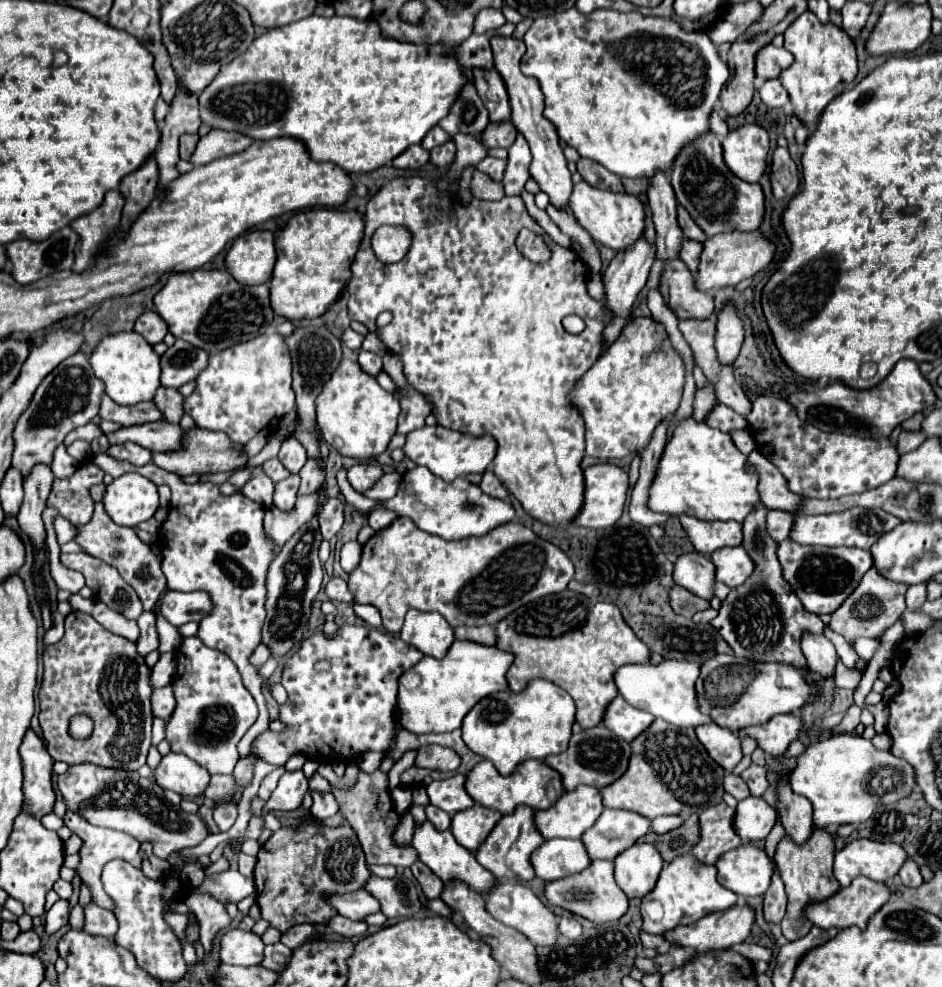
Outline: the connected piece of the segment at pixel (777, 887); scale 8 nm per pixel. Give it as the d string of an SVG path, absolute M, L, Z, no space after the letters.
M774 874L768 892L764 894L764 920L770 924L780 924L786 914L786 892L784 882L778 874Z

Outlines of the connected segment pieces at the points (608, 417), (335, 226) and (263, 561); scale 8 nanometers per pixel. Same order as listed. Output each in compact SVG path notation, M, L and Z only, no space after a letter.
M634 318L630 320L620 336L604 350L604 354L596 360L596 364L576 382L576 386L570 390L568 400L578 410L578 414L584 420L586 428L586 454L612 460L612 458L624 458L632 452L640 452L648 438L652 436L652 430L656 428L656 422L660 418L672 418L678 410L680 398L684 388L684 362L668 344L668 350L660 350L660 330L656 330L656 322L652 318Z
M310 208L294 214L276 238L278 260L270 290L272 308L288 320L310 320L322 316L346 288L352 272L350 264L364 236L364 218L354 210Z
M94 454L92 462L100 466L106 474L118 478L126 472L138 472L156 484L166 484L172 490L168 518L160 528L160 548L162 548L162 570L168 580L168 588L176 590L204 590L210 594L216 610L200 622L198 638L216 650L224 650L238 666L246 688L256 701L259 716L238 743L241 758L250 754L253 740L269 728L269 715L262 678L258 670L248 662L248 656L260 644L260 626L264 624L264 582L266 572L272 562L272 550L264 542L262 504L242 496L220 494L220 488L212 482L186 484L178 474L160 470L158 466L144 464L140 468L128 462L116 462L108 454Z

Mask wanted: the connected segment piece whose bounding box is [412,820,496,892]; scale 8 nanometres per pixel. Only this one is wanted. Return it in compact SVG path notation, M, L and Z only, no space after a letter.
M422 822L420 826L414 826L414 838L412 838L412 846L418 850L420 860L442 880L448 882L448 878L460 878L462 882L468 882L468 886L472 886L474 890L486 892L492 888L492 884L496 882L496 878L478 864L478 860L474 858L474 854L470 850L466 850L464 846L460 846L450 830L436 830L432 826L432 822Z

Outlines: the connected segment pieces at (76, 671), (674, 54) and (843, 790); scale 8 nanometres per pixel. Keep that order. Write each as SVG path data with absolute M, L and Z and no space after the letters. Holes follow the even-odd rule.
M70 612L66 634L56 646L44 648L44 678L38 690L39 723L46 748L54 760L66 764L92 762L122 770L138 770L152 744L152 684L150 668L138 654L136 644L108 632L92 616ZM76 714L86 714L94 722L88 738L76 740L68 734L68 722Z
M570 8L570 10L564 10L560 14L536 18L534 24L530 26L530 30L526 32L524 42L526 42L526 54L522 56L522 72L526 76L534 76L540 82L540 88L542 88L542 94L544 94L544 102L546 102L544 116L558 128L558 136L568 146L576 148L580 156L592 158L592 160L604 164L614 174L628 176L628 178L638 178L638 176L650 178L650 174L654 174L658 170L668 172L670 164L672 164L672 158L676 158L676 154L680 152L680 146L684 146L684 142L690 142L692 138L700 136L704 130L710 130L708 116L710 116L712 108L718 102L722 86L730 78L728 66L720 60L720 56L716 52L716 46L710 42L710 38L704 32L686 34L672 20L664 20L664 18L656 18L656 16L642 16L640 12L624 14L624 12L604 10L602 8L602 10L594 10L592 14L582 14L576 8Z
M832 734L822 742L812 742L804 754L800 754L800 766L794 770L792 790L800 796L806 796L814 806L814 824L828 828L834 824L860 824L866 822L880 806L894 804L902 798L908 798L916 790L916 772L914 768L896 758L888 750L878 750L870 740L856 734Z

